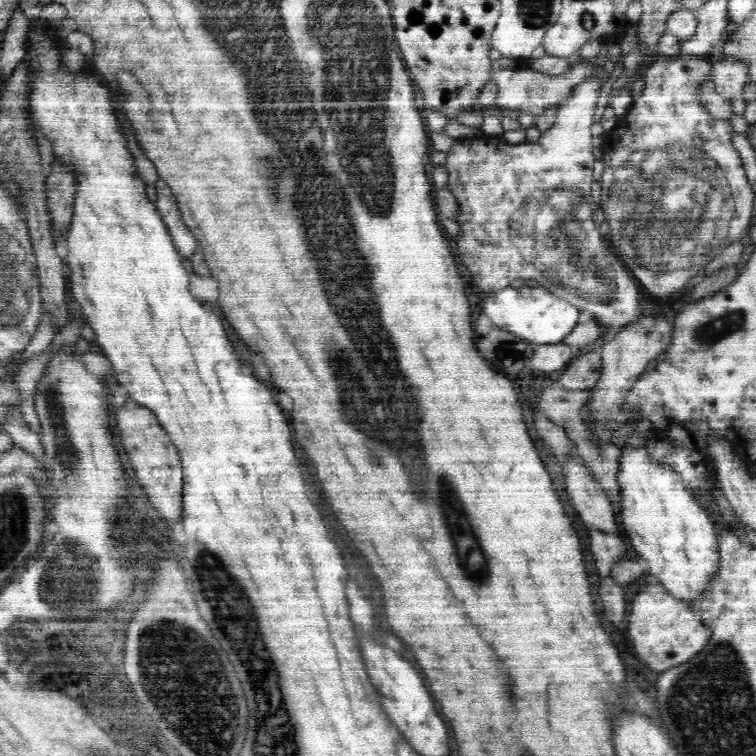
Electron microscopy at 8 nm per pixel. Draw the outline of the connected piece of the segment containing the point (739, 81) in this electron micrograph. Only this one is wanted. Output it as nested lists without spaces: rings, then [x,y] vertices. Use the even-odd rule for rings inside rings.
[[[726,58],[714,63],[712,78],[715,92],[731,100],[742,94],[744,85],[749,83],[749,72],[742,61]]]

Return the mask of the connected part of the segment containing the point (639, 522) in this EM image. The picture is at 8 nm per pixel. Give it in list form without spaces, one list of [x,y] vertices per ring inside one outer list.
[[[626,446],[616,452],[620,454],[617,472],[622,515],[620,529],[628,534],[630,544],[636,552],[648,560],[650,574],[660,580],[660,584],[670,595],[684,603],[692,602],[698,596],[701,598],[702,594],[705,594],[702,593],[702,588],[706,588],[708,582],[712,583],[713,576],[718,576],[722,566],[720,544],[716,544],[716,530],[714,523],[710,521],[710,515],[694,500],[678,474],[670,470],[670,467],[662,467],[662,463],[654,462],[644,446]]]

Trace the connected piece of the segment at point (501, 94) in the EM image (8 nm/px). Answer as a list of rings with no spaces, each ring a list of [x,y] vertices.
[[[502,56],[502,58],[498,59],[497,61],[493,62],[492,78],[493,78],[492,81],[496,83],[496,85],[498,85],[498,96],[496,98],[495,105],[499,110],[512,109],[519,111],[521,113],[532,114],[534,115],[534,117],[540,116],[544,111],[549,111],[550,108],[558,108],[558,107],[550,107],[550,104],[554,104],[554,102],[562,102],[562,100],[570,100],[570,96],[572,96],[574,94],[574,91],[577,90],[578,84],[584,83],[584,74],[582,74],[582,66],[572,66],[572,70],[569,70],[568,68],[567,72],[564,72],[563,74],[558,74],[558,76],[552,76],[552,78],[550,78],[550,76],[548,76],[547,74],[542,74],[541,72],[531,69],[530,67],[524,69],[519,68],[516,65],[515,59],[513,59],[512,57],[504,57],[504,56]]]

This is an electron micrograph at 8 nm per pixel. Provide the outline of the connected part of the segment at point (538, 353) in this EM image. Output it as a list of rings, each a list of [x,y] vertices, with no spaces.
[[[562,342],[542,344],[534,348],[534,354],[528,360],[528,365],[542,372],[563,370],[571,362],[574,352],[575,348]]]

